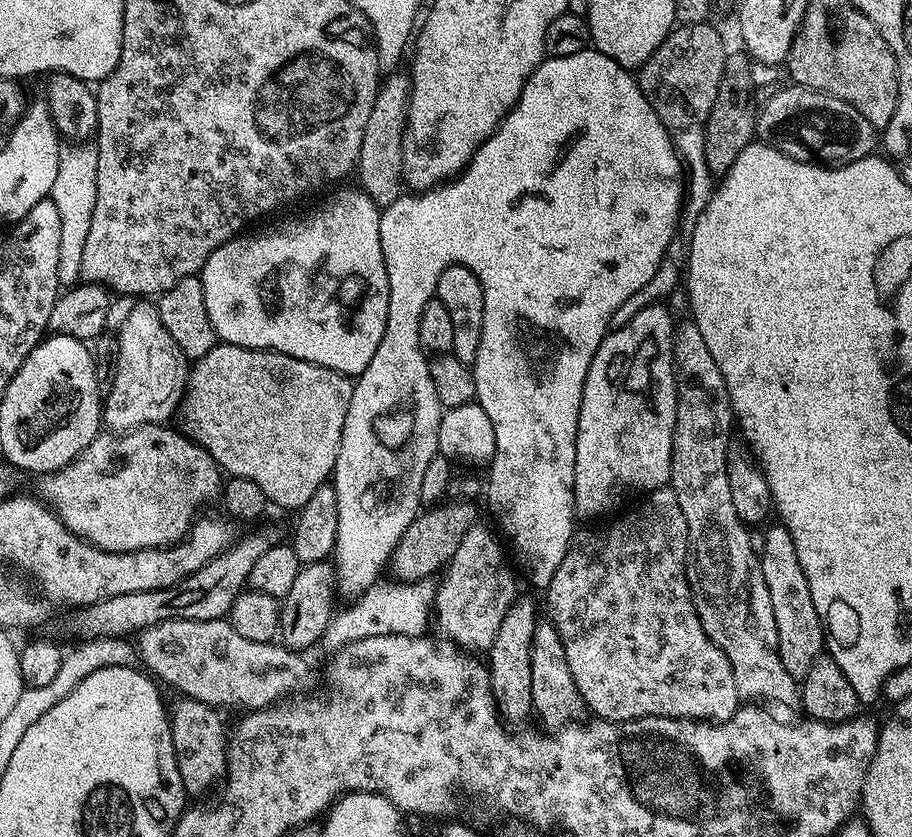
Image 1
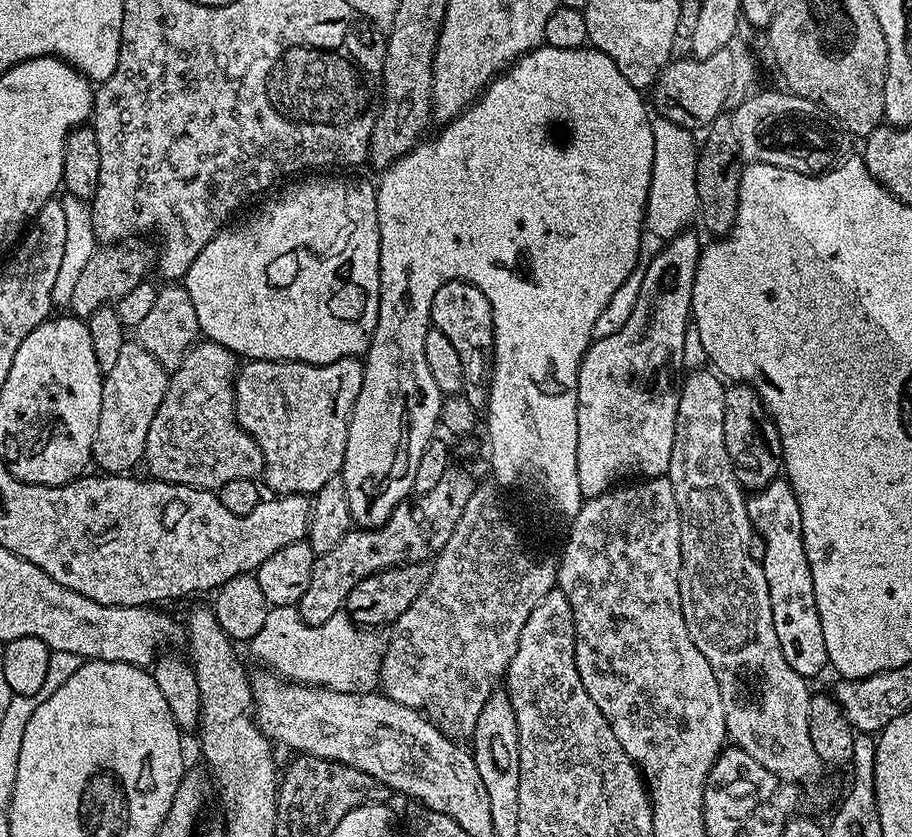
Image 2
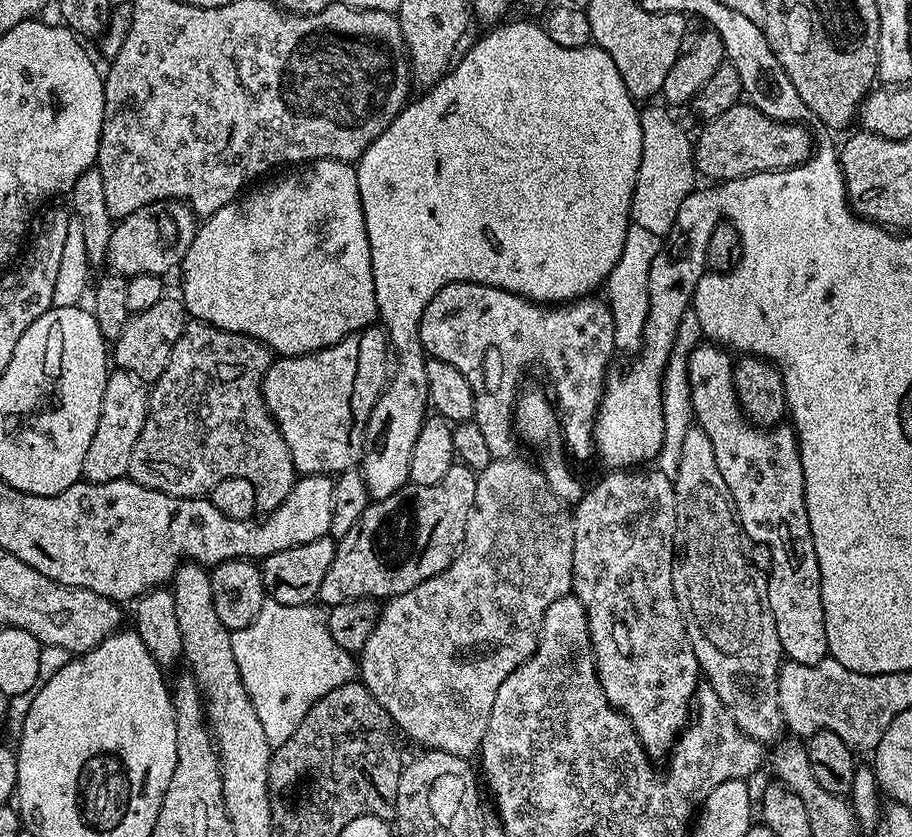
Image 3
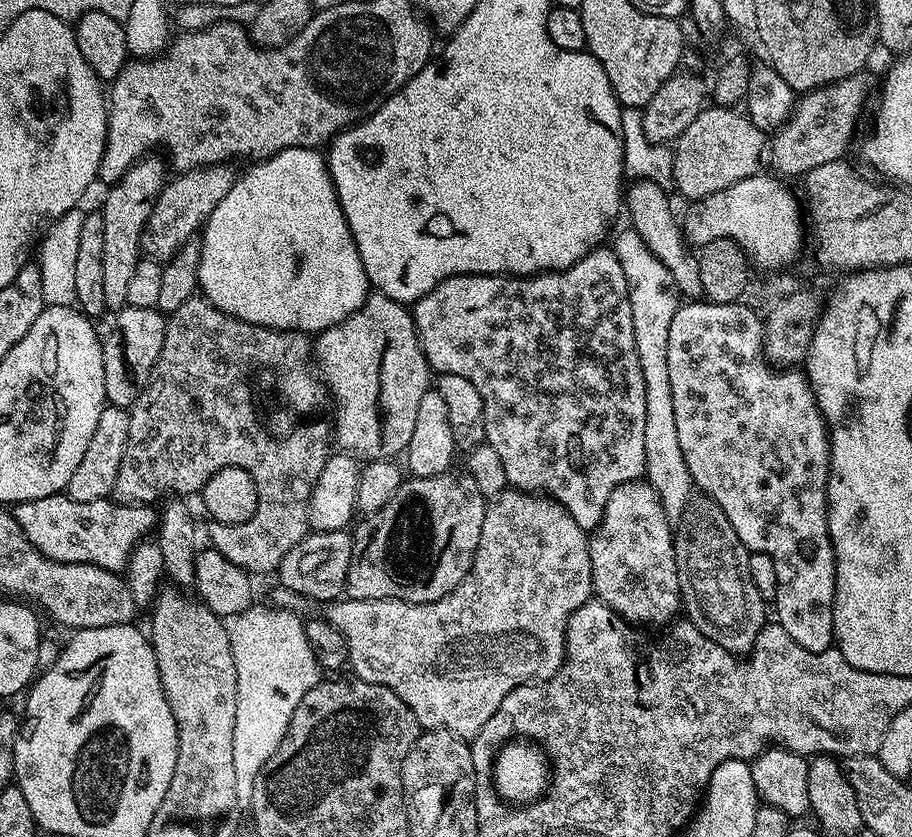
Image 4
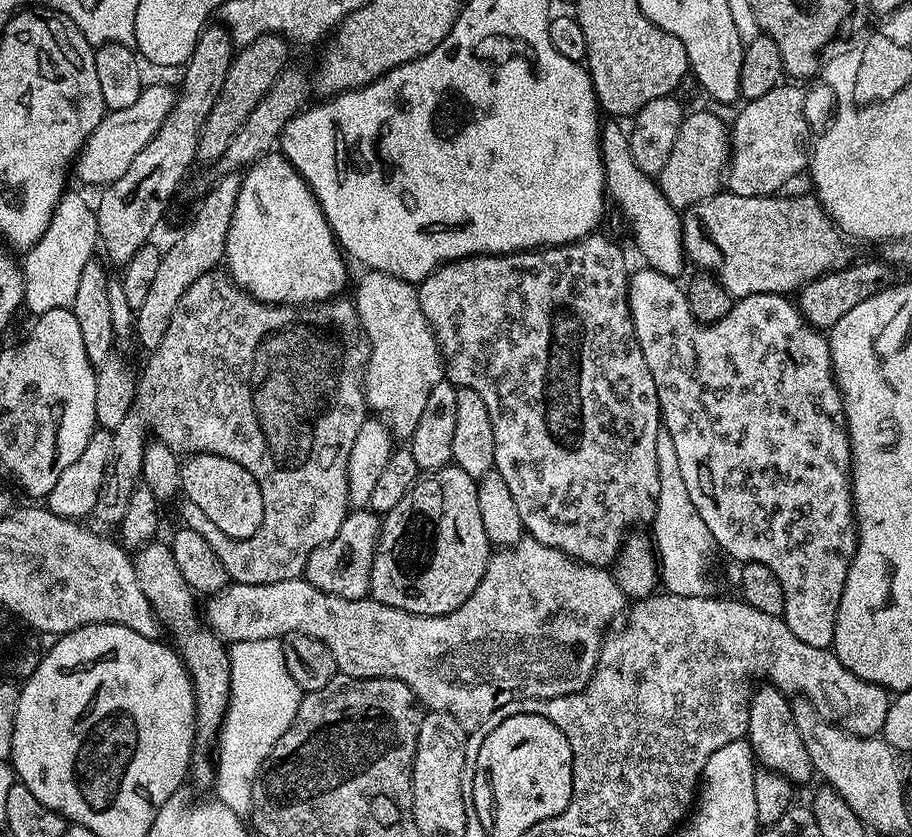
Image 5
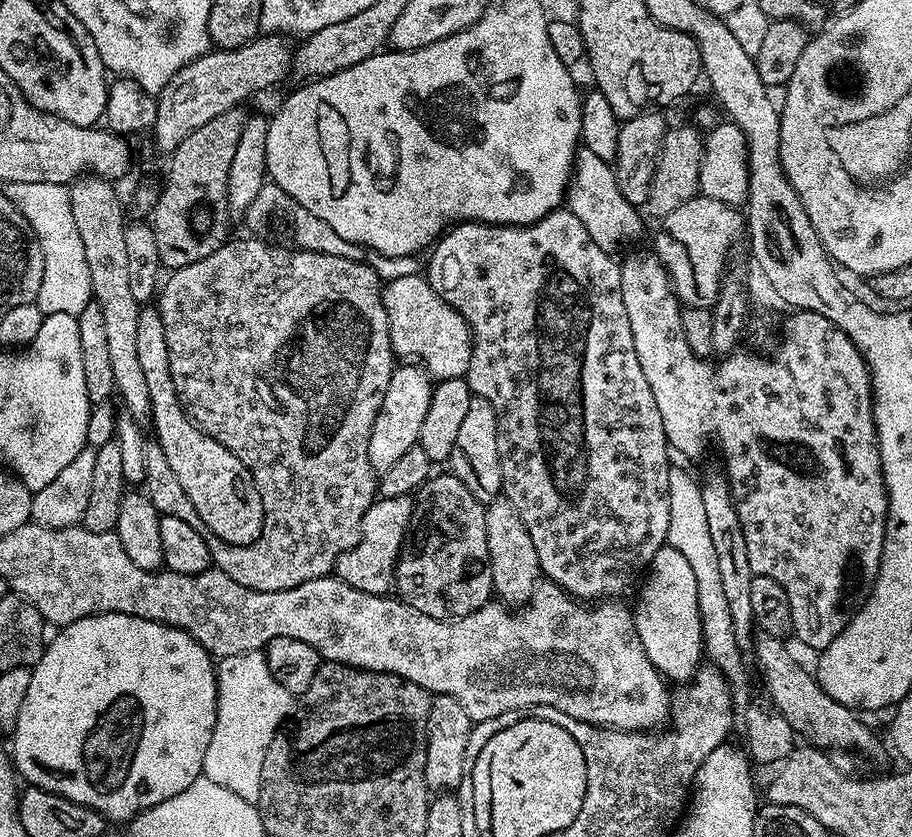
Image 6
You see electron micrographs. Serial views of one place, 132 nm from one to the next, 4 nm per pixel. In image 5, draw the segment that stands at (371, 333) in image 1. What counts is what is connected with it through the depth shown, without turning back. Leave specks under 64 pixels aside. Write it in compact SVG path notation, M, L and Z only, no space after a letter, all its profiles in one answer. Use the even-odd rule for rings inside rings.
M269 154L257 160L243 173L238 190L238 202L234 206L234 218L230 218L230 234L226 234L226 250L224 251L226 261L226 272L232 280L244 291L248 292L254 299L266 304L290 304L290 305L311 305L322 303L339 297L344 288L344 283L348 280L348 268L344 265L346 261L345 253L339 244L336 243L336 235L332 233L330 222L322 210L322 206L316 200L316 195L312 192L312 187L298 174L298 170L282 154Z

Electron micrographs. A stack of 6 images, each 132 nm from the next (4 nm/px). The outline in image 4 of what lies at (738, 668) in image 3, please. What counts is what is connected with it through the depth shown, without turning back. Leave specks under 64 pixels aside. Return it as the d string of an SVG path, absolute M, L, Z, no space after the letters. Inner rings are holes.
M707 498L693 499L688 509L675 521L672 545L674 558L678 566L678 586L680 598L686 618L706 638L710 638L718 646L733 654L747 654L752 650L761 628L766 623L764 607L766 601L751 581L750 570L747 568L749 551L744 543L734 534L734 528L722 514L722 510Z

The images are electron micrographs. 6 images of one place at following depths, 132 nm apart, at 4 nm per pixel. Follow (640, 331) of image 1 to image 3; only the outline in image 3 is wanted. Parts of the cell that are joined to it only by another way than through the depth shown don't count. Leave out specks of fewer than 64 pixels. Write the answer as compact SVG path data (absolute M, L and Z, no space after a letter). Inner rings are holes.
M683 215L674 218L667 236L663 237L663 244L658 250L649 268L648 278L648 317L645 320L643 344L639 352L628 360L629 364L613 366L608 369L608 378L604 381L604 397L600 403L600 409L596 415L594 434L595 455L608 470L628 470L633 466L644 466L655 461L656 455L662 450L662 438L664 437L664 419L662 418L662 390L660 385L664 378L664 371L668 365L668 359L674 353L678 344L678 333L681 331L684 316L691 309L692 295L696 289L696 283L704 277L708 268L708 247L710 246L710 231L700 229L701 221L691 218L684 224Z

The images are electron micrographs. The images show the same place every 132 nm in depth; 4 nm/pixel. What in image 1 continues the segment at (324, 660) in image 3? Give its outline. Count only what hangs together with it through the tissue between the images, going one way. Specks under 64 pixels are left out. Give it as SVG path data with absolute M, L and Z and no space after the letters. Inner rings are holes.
M431 579L415 580L413 584L378 582L360 596L355 597L349 608L341 607L335 613L322 641L323 647L339 650L362 638L375 636L422 636L429 631L430 617L436 603L437 585Z

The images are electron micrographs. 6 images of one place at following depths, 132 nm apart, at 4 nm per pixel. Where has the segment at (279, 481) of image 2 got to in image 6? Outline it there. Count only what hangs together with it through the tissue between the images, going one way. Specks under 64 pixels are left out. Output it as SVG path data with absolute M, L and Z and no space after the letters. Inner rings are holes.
M423 275L394 278L383 285L383 304L389 319L392 351L400 358L415 358L433 381L467 377L472 353L468 323L429 286Z

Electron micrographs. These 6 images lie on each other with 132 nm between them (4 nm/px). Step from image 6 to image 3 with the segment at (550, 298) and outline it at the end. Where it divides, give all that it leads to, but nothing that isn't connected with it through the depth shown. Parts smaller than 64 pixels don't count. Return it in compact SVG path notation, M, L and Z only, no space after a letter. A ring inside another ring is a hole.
M458 282L448 284L434 298L428 300L426 310L420 319L420 344L433 360L450 362L462 373L462 378L470 382L474 390L474 414L478 430L482 430L486 446L492 459L501 460L513 455L517 450L514 439L514 417L516 401L521 391L520 379L531 364L540 364L542 371L552 383L551 395L554 397L560 421L563 443L567 451L580 460L593 459L596 435L596 415L604 397L604 381L608 369L613 367L612 355L617 355L614 340L614 315L607 299L581 298L566 304L535 304L505 288L495 288L489 284Z

